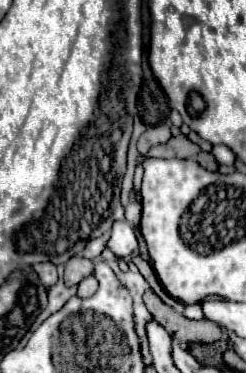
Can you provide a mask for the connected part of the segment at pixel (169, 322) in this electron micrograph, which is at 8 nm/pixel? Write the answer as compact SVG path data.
M147 290L143 294L143 302L145 302L147 310L151 312L151 316L179 342L209 344L209 342L217 342L221 338L219 324L215 324L211 320L189 320L183 314L179 318L179 314L175 310L171 310L169 306L165 306L153 290Z

